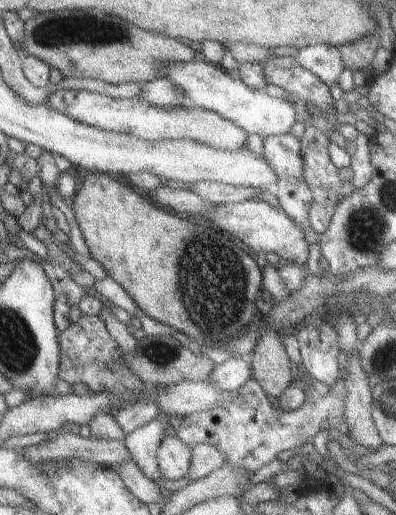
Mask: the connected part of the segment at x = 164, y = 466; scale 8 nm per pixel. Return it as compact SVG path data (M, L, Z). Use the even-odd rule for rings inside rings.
M165 436L156 450L157 470L162 478L185 478L189 468L191 447L175 436Z

